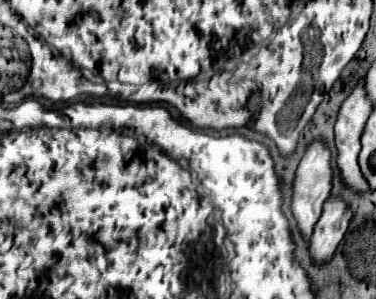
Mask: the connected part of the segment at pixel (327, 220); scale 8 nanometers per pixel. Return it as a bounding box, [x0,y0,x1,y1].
[311,196,353,262]

